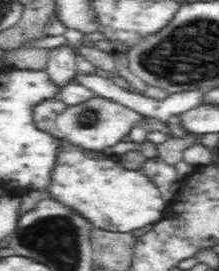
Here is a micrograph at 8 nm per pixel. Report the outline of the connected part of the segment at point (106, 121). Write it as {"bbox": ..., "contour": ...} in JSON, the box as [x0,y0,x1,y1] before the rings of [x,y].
{"bbox":[56,97,143,152],"contour":[[[94,97],[69,108],[64,109],[56,120],[56,131],[63,142],[71,142],[85,149],[102,152],[108,146],[128,140],[128,132],[138,126],[143,115],[123,104],[106,97]]]}

